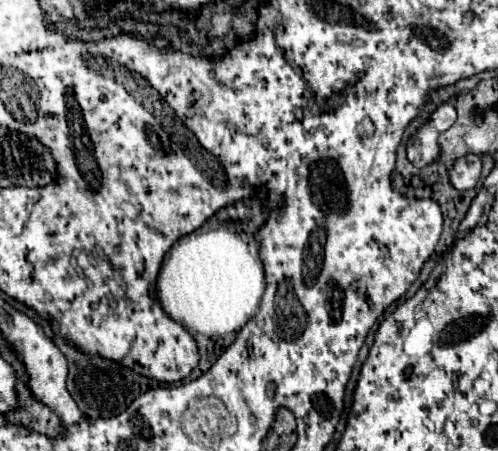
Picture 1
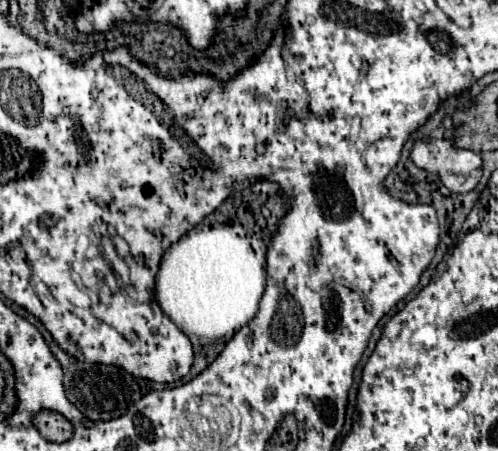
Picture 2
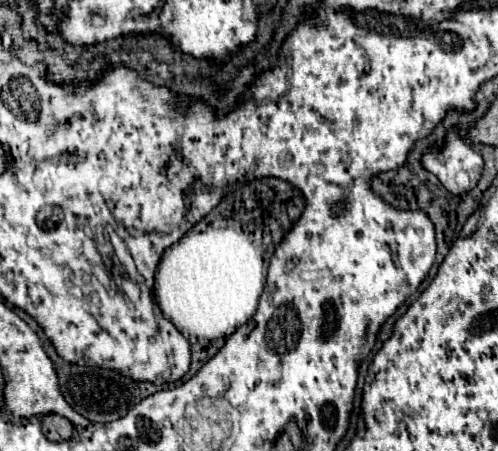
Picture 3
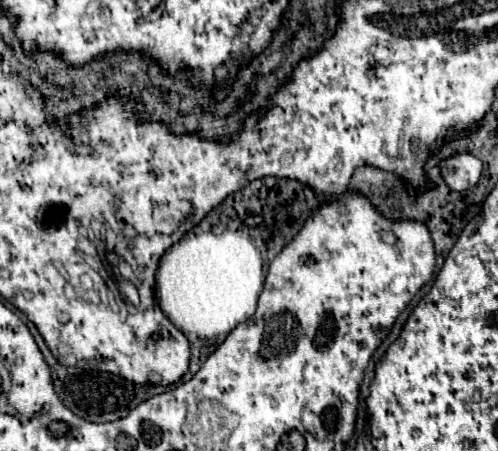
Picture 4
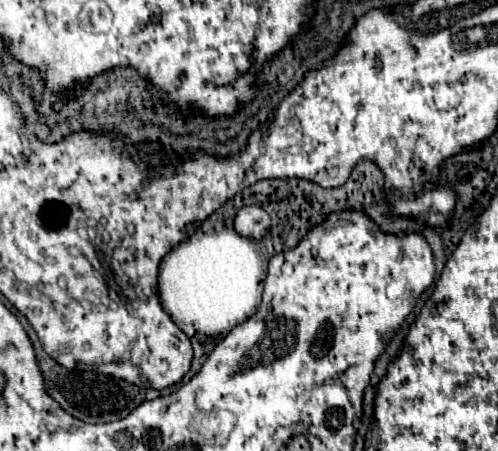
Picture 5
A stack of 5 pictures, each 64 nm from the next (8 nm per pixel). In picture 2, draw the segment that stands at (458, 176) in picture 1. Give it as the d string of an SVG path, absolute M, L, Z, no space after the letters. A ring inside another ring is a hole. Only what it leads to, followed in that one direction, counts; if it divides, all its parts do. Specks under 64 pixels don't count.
M418 140L412 148L412 160L418 168L436 172L444 186L452 192L468 192L480 182L482 176L480 154L456 148L450 142L452 140Z

